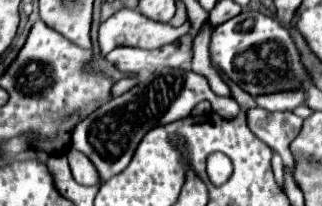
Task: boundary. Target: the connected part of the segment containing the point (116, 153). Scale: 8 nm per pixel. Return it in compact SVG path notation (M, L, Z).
M160 68L158 72L142 78L130 92L114 98L112 102L106 102L104 106L100 106L100 110L80 122L80 126L76 126L72 134L72 148L86 154L96 166L100 180L94 186L98 186L100 190L104 182L120 174L130 164L140 138L144 138L144 134L152 126L170 124L174 120L190 116L190 110L202 100L208 100L214 112L220 112L220 96L210 90L208 80L202 74L180 68Z

